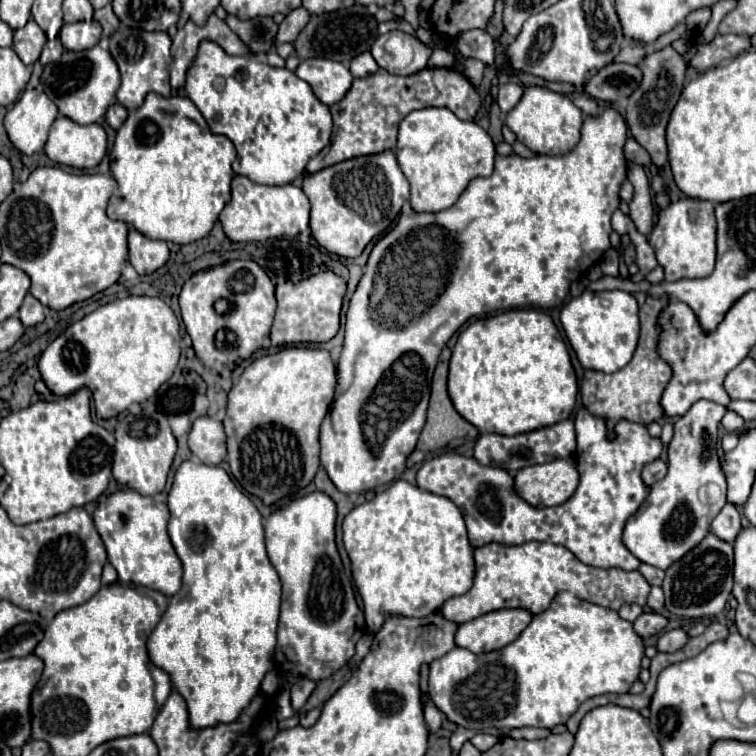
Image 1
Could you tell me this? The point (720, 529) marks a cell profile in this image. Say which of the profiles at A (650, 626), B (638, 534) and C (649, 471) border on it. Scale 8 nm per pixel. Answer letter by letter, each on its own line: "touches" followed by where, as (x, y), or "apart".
A: apart
B: touches (715, 517)
C: apart

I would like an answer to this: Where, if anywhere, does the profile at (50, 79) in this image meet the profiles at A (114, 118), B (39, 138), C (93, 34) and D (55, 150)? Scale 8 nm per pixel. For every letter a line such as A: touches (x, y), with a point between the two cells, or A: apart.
A: touches (107, 109)
B: touches (49, 98)
C: touches (82, 49)
D: touches (77, 122)

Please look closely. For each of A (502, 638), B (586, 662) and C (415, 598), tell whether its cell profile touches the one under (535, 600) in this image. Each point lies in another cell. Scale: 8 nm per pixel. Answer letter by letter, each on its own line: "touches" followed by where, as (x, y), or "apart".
A: touches (497, 609)
B: touches (576, 597)
C: touches (472, 583)

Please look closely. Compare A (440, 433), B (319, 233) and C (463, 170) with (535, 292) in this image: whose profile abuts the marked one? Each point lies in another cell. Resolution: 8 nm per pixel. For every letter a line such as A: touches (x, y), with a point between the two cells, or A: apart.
A: touches (429, 396)
B: touches (393, 224)
C: touches (461, 192)

